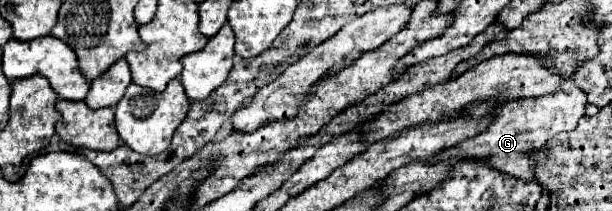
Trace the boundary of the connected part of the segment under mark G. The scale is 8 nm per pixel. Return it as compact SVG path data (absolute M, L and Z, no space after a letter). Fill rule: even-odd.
M564 81L552 95L542 97L528 97L528 99L516 99L510 103L504 103L502 107L496 107L494 121L472 139L466 139L464 143L458 143L456 147L444 149L428 163L442 163L448 159L484 159L492 169L498 169L500 173L506 173L510 177L522 179L526 183L536 181L534 159L528 155L530 151L538 151L552 135L562 131L572 131L578 125L578 119L586 113L586 93L574 85L572 81Z

